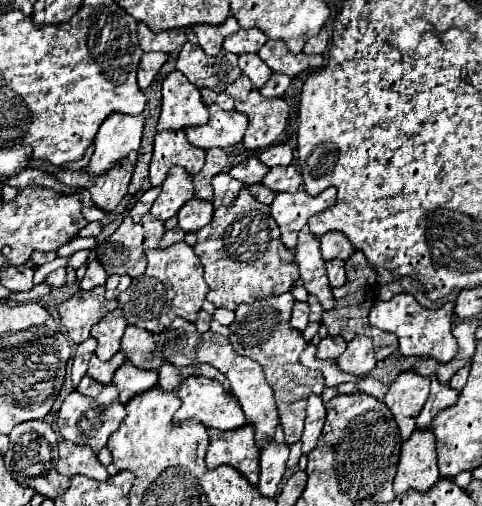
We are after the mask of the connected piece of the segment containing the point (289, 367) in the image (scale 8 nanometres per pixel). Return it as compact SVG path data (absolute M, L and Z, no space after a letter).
M280 294L278 298L268 298L254 302L252 306L244 304L236 310L236 320L230 326L230 342L238 354L252 356L262 368L268 378L268 384L274 390L278 412L280 412L280 424L286 436L286 444L294 444L300 440L304 430L304 418L306 418L306 400L310 394L322 394L324 376L320 370L308 370L300 364L298 356L306 348L306 340L302 338L302 332L290 330L290 310L294 304L294 296Z

